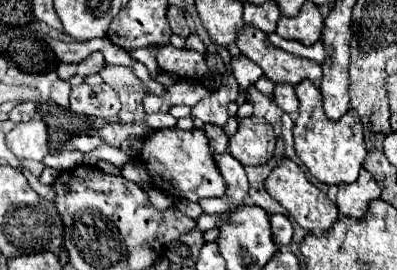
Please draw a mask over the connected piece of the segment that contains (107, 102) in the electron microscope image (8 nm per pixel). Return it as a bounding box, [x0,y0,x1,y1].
[71,83,119,117]

